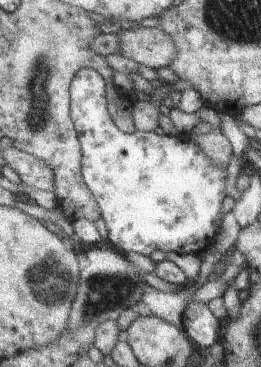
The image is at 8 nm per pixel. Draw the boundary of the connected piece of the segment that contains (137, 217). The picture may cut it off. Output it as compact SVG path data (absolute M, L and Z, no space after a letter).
M83 68L75 74L74 81L71 84L70 92L72 95L72 119L76 126L80 142L82 143L82 174L90 190L94 192L95 199L98 200L102 217L108 229L108 239L124 253L141 253L141 255L151 255L153 251L173 251L175 253L191 253L202 257L208 247L215 243L217 235L221 229L221 219L223 219L223 199L225 199L225 189L227 189L227 168L215 165L205 152L190 137L190 133L179 136L168 136L167 134L157 135L155 132L144 132L136 130L135 133L128 134L117 128L109 117L108 93L106 88L106 79L93 68Z

